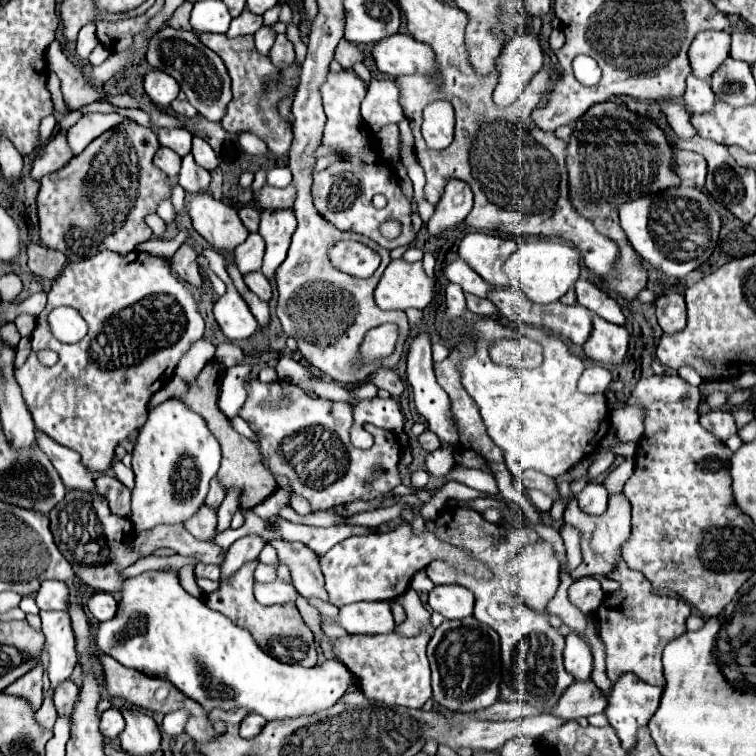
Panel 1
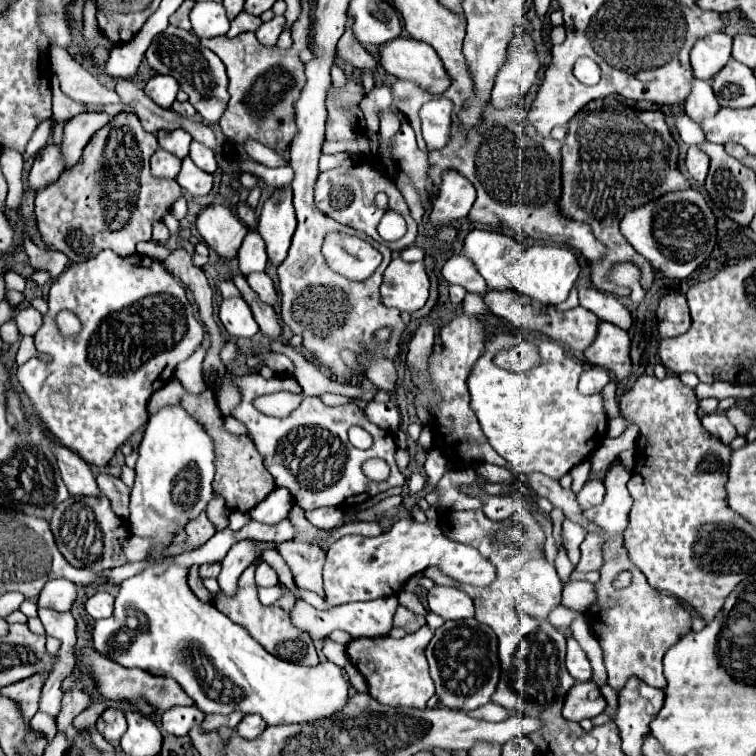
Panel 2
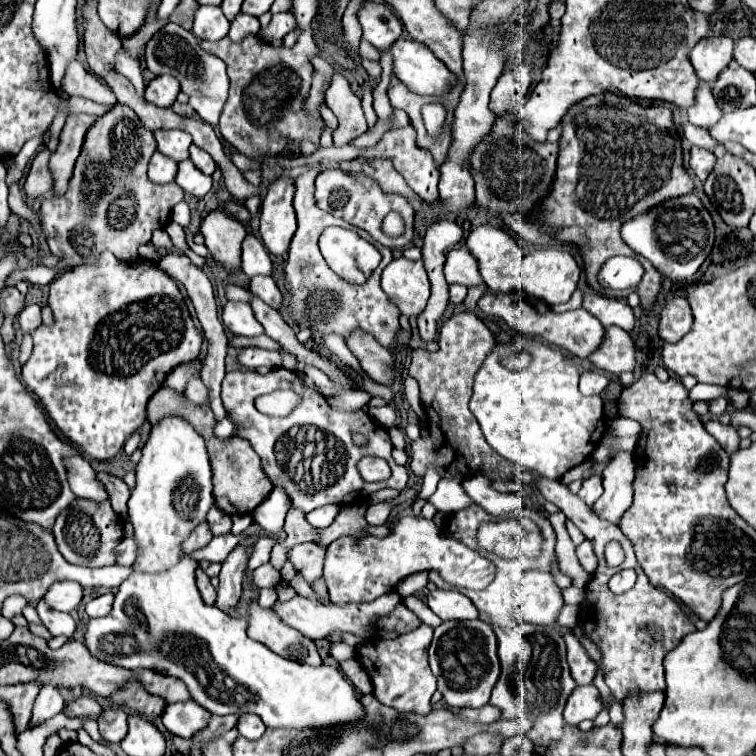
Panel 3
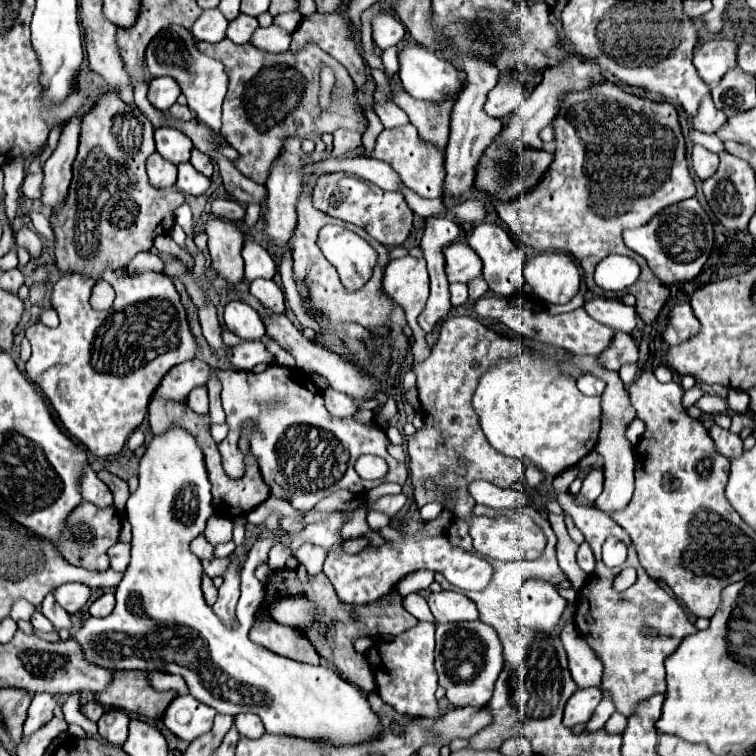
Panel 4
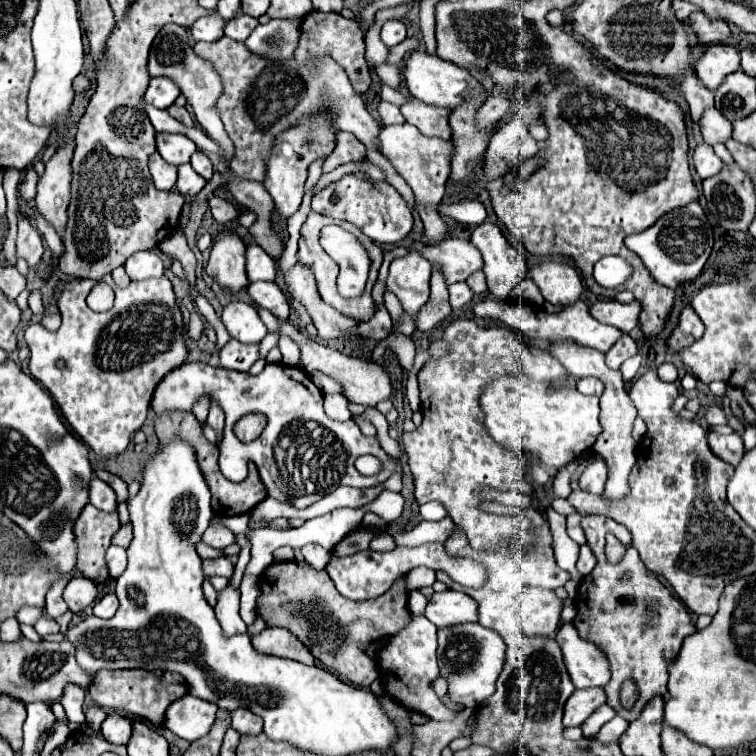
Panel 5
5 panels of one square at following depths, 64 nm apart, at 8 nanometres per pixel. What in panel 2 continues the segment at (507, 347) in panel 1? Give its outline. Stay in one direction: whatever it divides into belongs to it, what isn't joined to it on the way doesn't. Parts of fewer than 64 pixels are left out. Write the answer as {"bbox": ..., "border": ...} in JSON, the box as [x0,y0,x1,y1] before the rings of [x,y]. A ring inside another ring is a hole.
{"bbox":[494,342,540,372],"border":[[[522,342],[518,346],[512,346],[508,350],[498,352],[494,362],[500,368],[506,368],[512,372],[526,372],[526,370],[540,364],[540,356],[538,356],[538,350],[530,342]]]}

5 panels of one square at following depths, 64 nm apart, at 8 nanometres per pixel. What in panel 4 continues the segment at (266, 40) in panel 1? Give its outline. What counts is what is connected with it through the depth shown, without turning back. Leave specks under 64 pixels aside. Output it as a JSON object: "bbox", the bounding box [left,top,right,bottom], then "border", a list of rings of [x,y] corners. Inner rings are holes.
{"bbox":[274,12,302,32],"border":[[[298,12],[280,14],[280,16],[276,16],[276,18],[274,18],[274,22],[276,22],[278,26],[282,26],[284,30],[290,30],[290,32],[294,32],[294,30],[296,30],[296,26],[300,24],[300,20],[302,20],[302,16],[300,16]]]}

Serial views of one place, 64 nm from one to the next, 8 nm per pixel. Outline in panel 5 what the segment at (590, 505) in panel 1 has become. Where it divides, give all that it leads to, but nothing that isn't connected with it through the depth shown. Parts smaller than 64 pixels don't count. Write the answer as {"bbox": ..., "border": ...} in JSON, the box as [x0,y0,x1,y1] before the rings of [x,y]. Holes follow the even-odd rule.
{"bbox":[580,456,606,494],"border":[[[594,456],[580,476],[580,488],[592,494],[602,494],[606,484],[606,464],[600,456]]]}

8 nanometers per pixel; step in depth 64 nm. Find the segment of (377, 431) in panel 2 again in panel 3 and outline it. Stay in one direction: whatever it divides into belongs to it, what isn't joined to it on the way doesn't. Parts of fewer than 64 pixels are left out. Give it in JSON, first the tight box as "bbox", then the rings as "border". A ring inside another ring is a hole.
{"bbox":[222,368,408,512],"border":[[[274,368],[270,370],[268,374],[258,374],[256,370],[248,370],[248,372],[226,372],[224,376],[224,382],[222,382],[222,402],[224,402],[224,408],[226,408],[226,414],[228,418],[234,422],[236,430],[234,430],[234,436],[240,436],[240,438],[246,438],[252,448],[258,452],[260,460],[262,460],[262,468],[266,472],[266,476],[270,478],[270,482],[278,488],[284,488],[292,506],[302,510],[302,512],[312,512],[314,508],[320,508],[320,506],[326,506],[326,504],[356,504],[360,500],[364,500],[364,480],[356,468],[358,460],[362,456],[380,456],[384,458],[388,464],[392,464],[392,476],[388,480],[382,480],[382,482],[372,482],[372,492],[380,490],[380,488],[396,488],[396,490],[404,490],[406,488],[406,482],[408,482],[408,472],[404,466],[398,466],[392,458],[392,442],[390,442],[390,436],[386,432],[386,428],[382,426],[376,426],[374,420],[364,414],[362,410],[358,412],[338,412],[338,410],[332,410],[328,404],[326,404],[326,398],[322,394],[318,394],[316,390],[308,388],[302,378],[292,372],[292,370],[286,370],[286,368]],[[276,390],[292,390],[296,392],[302,400],[300,404],[288,414],[288,416],[266,416],[262,412],[258,412],[254,408],[254,400],[262,394],[270,394],[270,392],[276,392]],[[352,434],[364,434],[368,438],[366,446],[356,446],[354,440],[352,440]]]}

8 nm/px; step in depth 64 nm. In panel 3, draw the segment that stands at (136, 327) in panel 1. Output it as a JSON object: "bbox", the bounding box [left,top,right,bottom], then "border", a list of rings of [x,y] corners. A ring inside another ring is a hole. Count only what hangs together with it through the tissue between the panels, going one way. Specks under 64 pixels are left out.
{"bbox":[22,252,202,460],"border":[[[110,252],[102,254],[96,264],[62,272],[50,284],[48,306],[56,322],[30,332],[34,352],[22,366],[24,384],[40,398],[50,420],[82,454],[94,460],[114,458],[130,434],[144,424],[146,404],[170,370],[198,358],[202,334],[192,324],[176,282],[166,272],[148,262],[120,262]]]}

